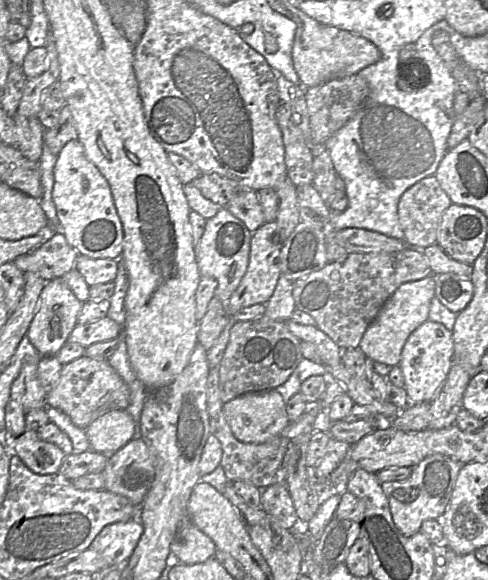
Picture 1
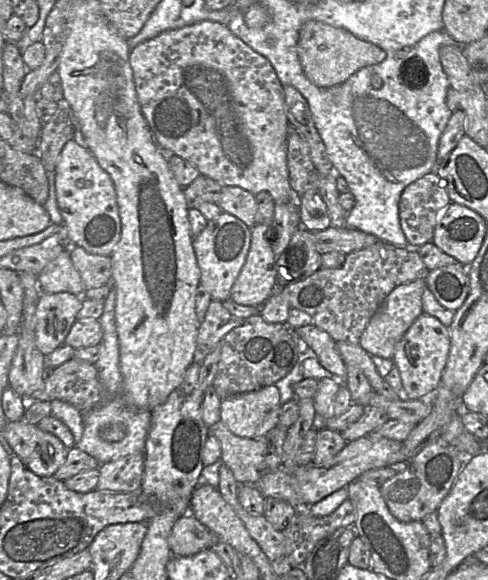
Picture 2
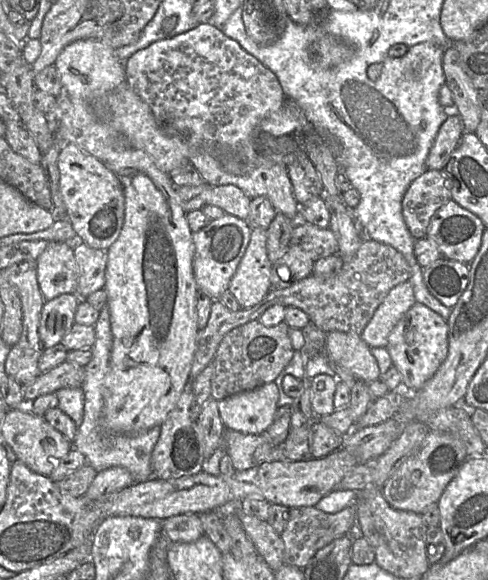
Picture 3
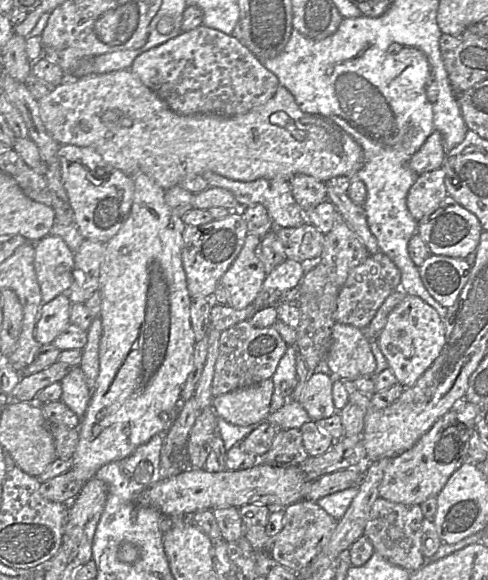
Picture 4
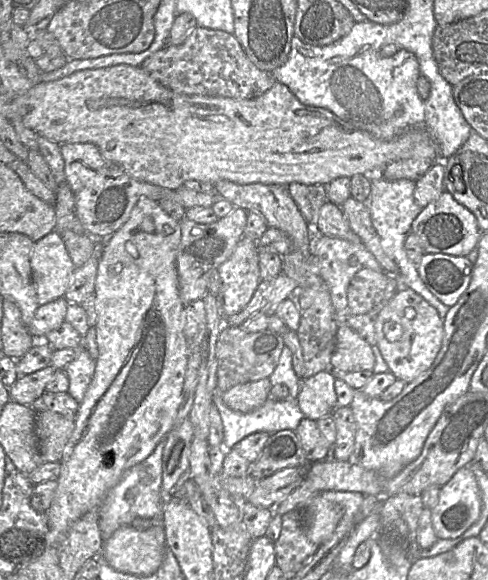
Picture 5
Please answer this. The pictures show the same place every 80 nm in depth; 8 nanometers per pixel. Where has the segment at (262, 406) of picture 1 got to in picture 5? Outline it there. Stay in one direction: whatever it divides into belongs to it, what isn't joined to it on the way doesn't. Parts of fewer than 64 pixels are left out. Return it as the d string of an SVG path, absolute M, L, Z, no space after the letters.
M269 378L237 384L221 394L223 402L230 409L249 413L262 406L270 397Z

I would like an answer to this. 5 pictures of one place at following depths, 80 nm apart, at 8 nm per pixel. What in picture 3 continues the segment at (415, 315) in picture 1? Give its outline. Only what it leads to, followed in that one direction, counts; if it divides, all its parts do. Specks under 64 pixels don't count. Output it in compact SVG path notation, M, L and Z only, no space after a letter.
M406 281L392 288L363 330L363 341L370 348L385 348L392 329L415 303L410 282Z

